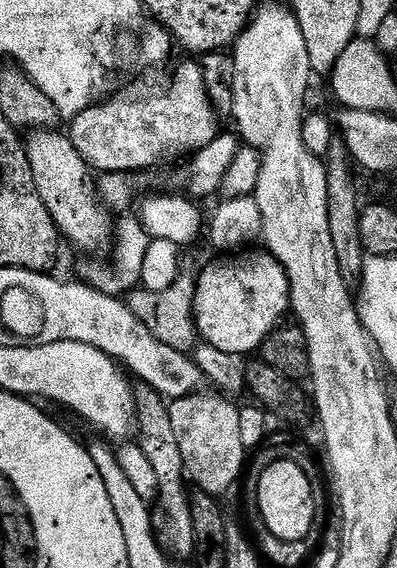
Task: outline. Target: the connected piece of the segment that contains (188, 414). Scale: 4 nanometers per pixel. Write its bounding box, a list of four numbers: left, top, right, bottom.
[169,390,246,496]

